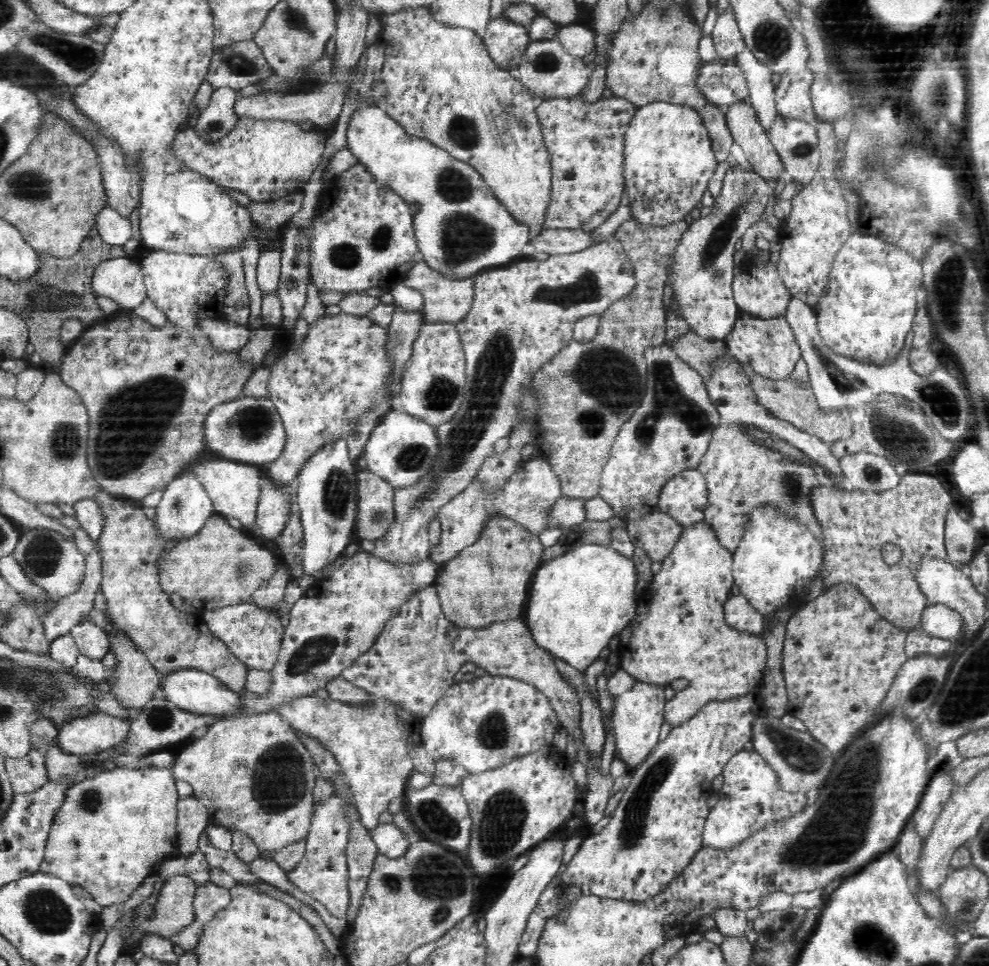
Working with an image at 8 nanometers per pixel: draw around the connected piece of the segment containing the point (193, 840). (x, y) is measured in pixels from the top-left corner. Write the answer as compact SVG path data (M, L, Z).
M195 796L177 802L176 836L178 850L186 854L194 851L202 832L210 822L208 807Z

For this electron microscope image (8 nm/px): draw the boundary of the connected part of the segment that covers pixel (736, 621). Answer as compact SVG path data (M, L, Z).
M739 595L724 604L724 622L739 634L762 638L767 619L752 607L746 598Z

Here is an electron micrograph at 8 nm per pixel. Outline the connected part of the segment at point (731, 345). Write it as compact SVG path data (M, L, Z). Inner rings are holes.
M741 311L735 329L724 341L735 358L741 360L742 363L750 364L756 373L774 380L788 378L803 355L797 333L794 332L793 326L785 316L764 320Z

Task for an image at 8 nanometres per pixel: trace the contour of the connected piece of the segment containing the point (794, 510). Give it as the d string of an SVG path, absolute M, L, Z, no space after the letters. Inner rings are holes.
M726 425L713 432L709 447L696 469L704 475L707 484L703 519L715 530L722 546L731 553L736 550L742 536L746 514L762 502L779 506L790 518L806 522L805 526L810 527L821 539L822 527L818 524L808 499L812 486L816 486L821 479L814 469L764 448L744 437L740 428Z

